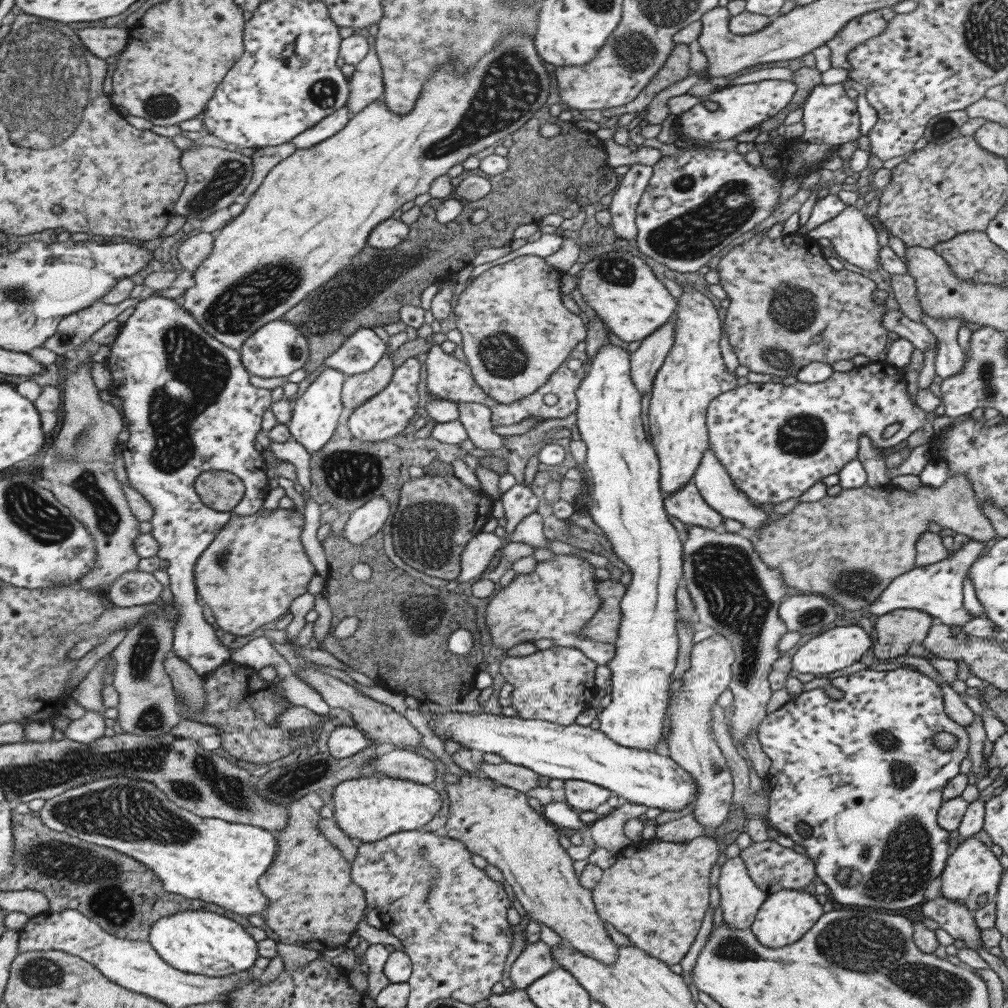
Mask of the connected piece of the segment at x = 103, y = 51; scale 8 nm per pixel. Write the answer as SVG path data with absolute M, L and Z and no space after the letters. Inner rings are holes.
M85 28L76 35L93 56L102 59L118 54L128 40L126 28Z

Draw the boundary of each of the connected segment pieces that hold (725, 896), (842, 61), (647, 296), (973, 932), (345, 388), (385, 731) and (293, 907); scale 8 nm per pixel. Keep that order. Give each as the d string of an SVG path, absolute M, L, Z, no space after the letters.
M739 856L721 865L716 888L723 923L731 928L750 928L766 894L749 878Z
M881 9L873 10L849 20L837 35L825 43L830 50L831 68L852 69L847 60L847 53L865 40L883 33L886 22L882 18L882 11Z
M611 251L585 262L576 274L576 291L603 324L617 338L627 343L644 339L675 314L677 302L663 287L649 266L625 251Z
M941 896L924 900L921 905L923 917L936 922L938 928L953 939L963 942L967 949L974 950L982 946L980 929L973 922L973 914L969 908Z
M386 347L379 362L373 368L367 372L346 377L340 390L342 406L355 410L387 386L395 370L395 366L391 364L390 352L391 350Z
M301 669L299 678L305 681L313 690L319 692L322 700L330 708L343 709L343 711L351 714L354 726L359 729L367 738L373 740L372 745L379 746L380 744L393 744L393 746L420 746L421 747L421 734L399 714L387 704L375 702L370 697L366 697L361 693L357 693L351 685L333 677L332 672L323 673L315 669Z
M308 792L305 796L291 801L286 807L288 821L281 830L273 832L278 846L276 855L266 872L258 878L258 887L268 900L267 909L263 909L259 916L269 931L277 936L278 942L295 944L321 954L326 950L345 945L357 929L366 905L363 891L351 882L350 863L316 828L316 822L321 819L317 815L318 810L324 805L323 798L319 794L319 792Z

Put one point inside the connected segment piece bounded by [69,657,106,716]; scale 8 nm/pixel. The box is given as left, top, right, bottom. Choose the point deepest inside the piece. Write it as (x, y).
(87, 693)

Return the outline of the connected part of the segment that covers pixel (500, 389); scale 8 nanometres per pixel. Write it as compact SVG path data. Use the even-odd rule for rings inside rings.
M524 254L523 256L517 256L505 263L491 266L489 269L476 276L471 283L464 288L462 293L458 295L456 305L452 308L452 312L454 313L456 329L462 336L461 350L463 351L463 356L465 356L465 362L469 367L473 380L477 383L477 386L493 400L501 404L509 404L510 402L514 402L514 400L519 400L520 398L525 398L533 394L535 390L543 386L543 384L547 382L547 379L554 374L557 367L568 357L571 350L573 350L573 347L586 337L587 326L584 316L572 314L567 311L561 303L559 295L560 277L559 270L547 265L547 263L543 261L543 258L533 256L532 254Z

